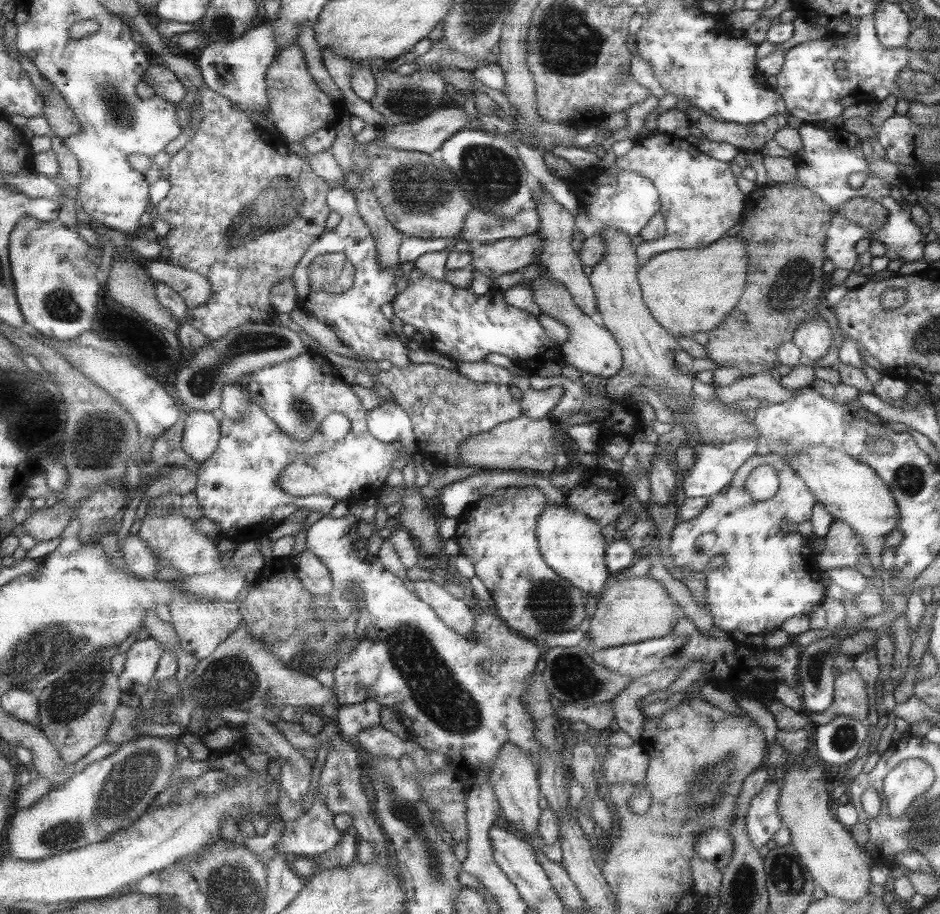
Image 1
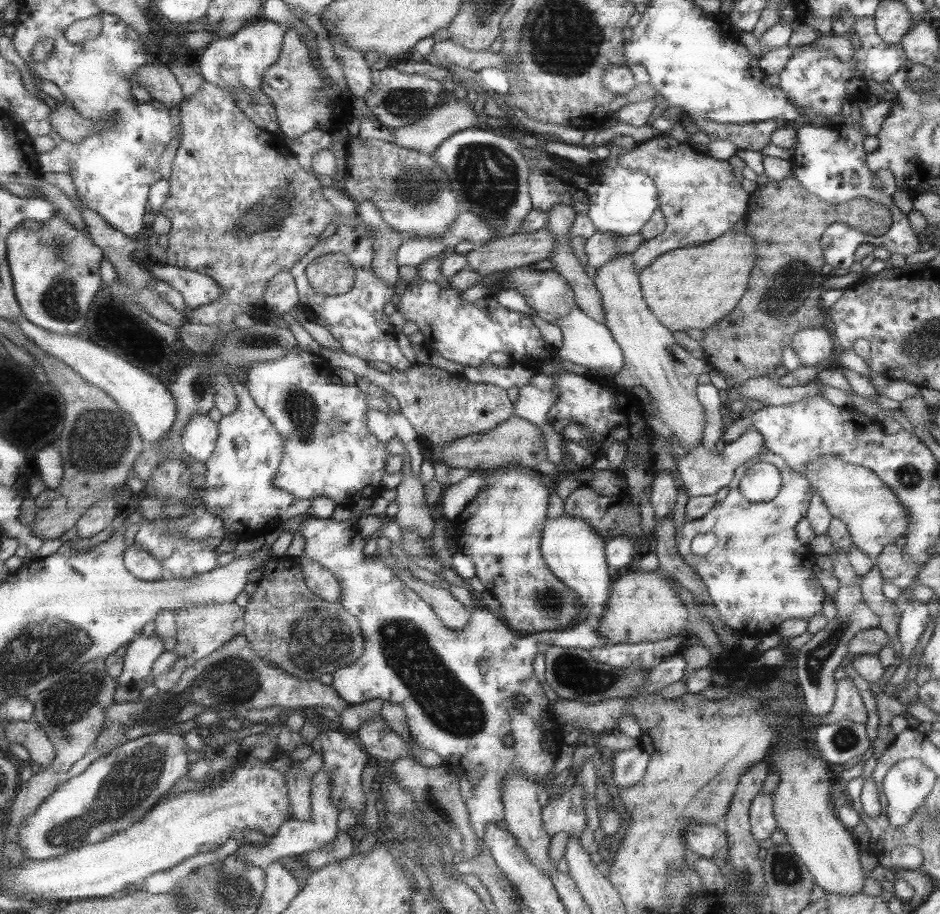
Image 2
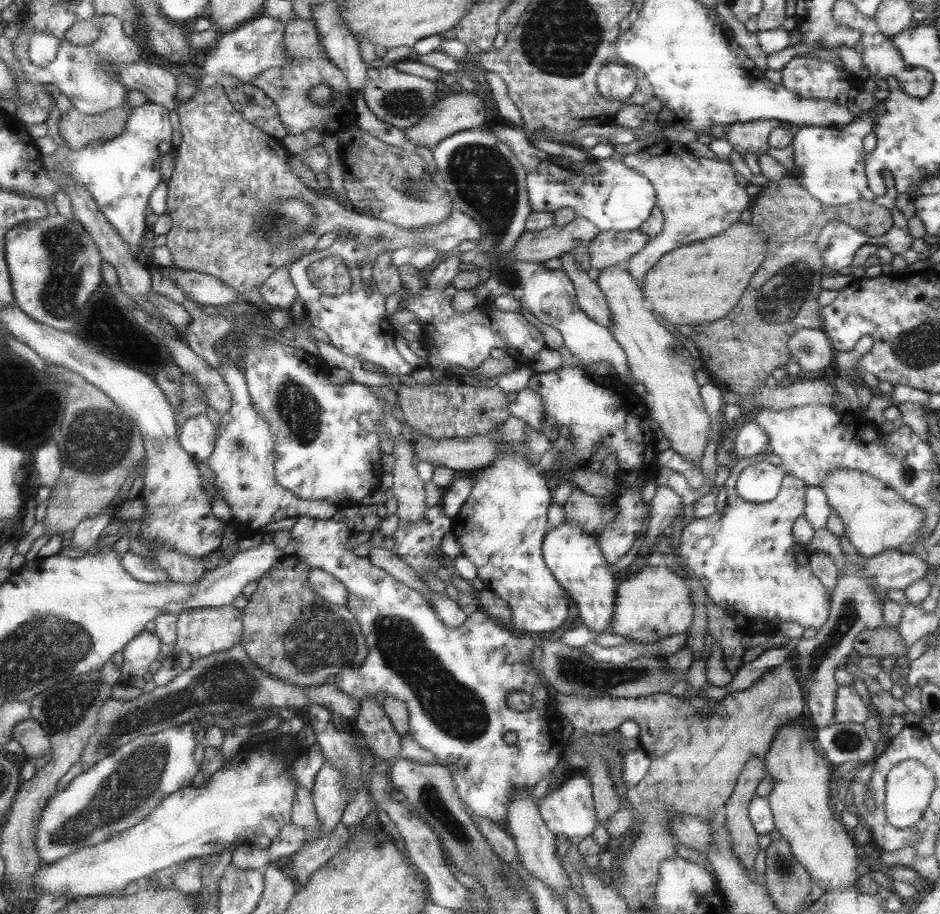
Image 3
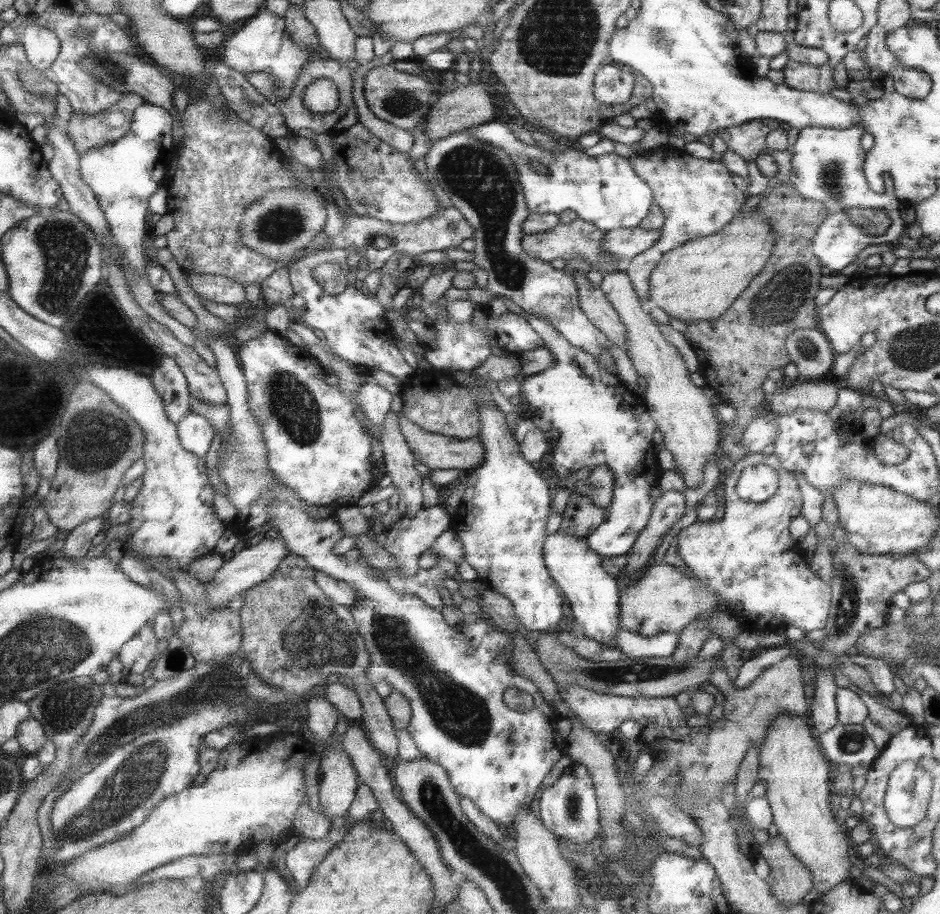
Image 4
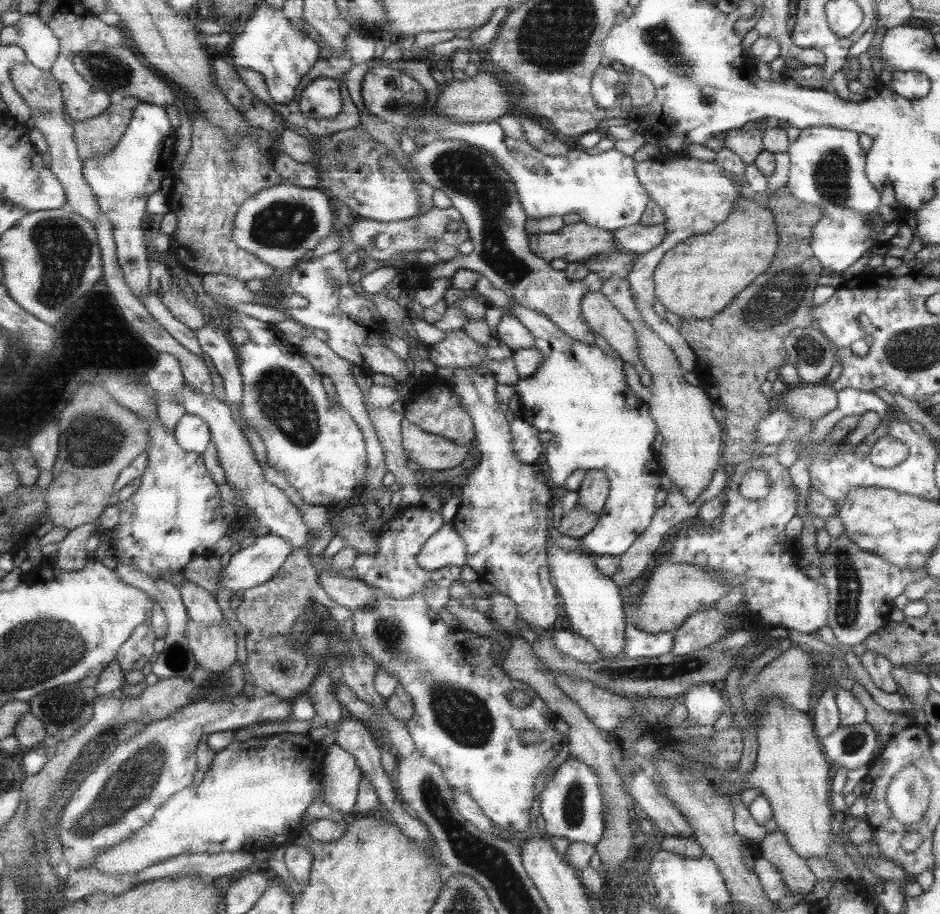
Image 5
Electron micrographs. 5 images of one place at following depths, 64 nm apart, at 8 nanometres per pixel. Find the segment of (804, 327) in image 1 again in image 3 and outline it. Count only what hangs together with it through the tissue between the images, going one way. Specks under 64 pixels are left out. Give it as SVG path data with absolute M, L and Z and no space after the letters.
M800 329L791 334L786 344L788 356L799 366L800 374L818 376L834 359L831 342L818 329Z

